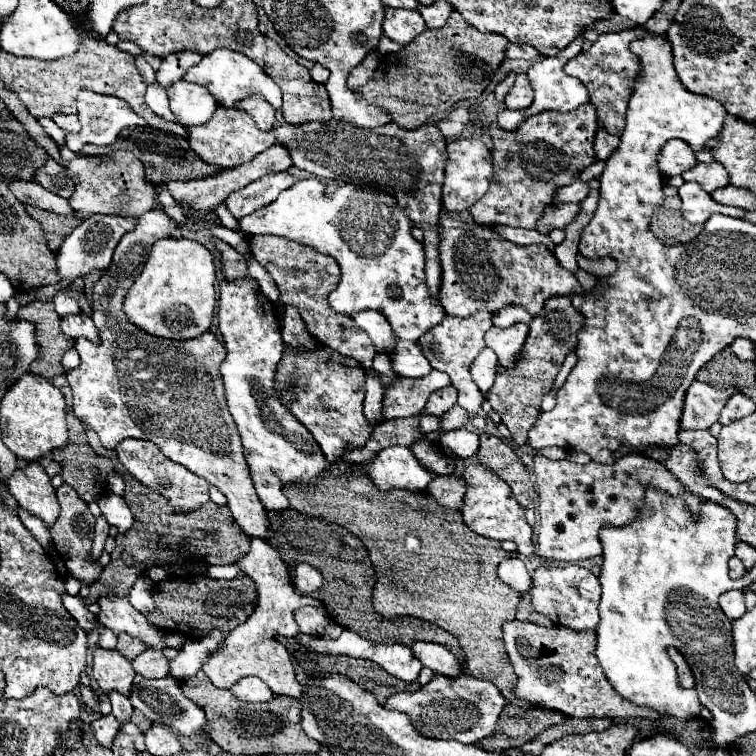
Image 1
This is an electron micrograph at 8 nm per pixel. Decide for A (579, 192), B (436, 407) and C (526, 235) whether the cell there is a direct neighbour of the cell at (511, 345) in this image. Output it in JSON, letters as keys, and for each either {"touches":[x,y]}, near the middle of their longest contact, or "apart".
{"A":"apart","B":"apart","C":"apart"}

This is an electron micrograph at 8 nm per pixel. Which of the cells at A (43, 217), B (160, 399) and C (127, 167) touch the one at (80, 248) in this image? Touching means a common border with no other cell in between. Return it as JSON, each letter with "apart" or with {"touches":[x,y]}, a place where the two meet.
{"A":{"touches":[68,236]},"B":{"touches":[118,242]},"C":{"touches":[110,213]}}

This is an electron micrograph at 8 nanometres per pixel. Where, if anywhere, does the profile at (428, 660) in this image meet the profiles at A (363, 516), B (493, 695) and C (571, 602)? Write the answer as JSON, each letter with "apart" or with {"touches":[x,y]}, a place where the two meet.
{"A":{"touches":[443,646]},"B":{"touches":[447,675]},"C":"apart"}

